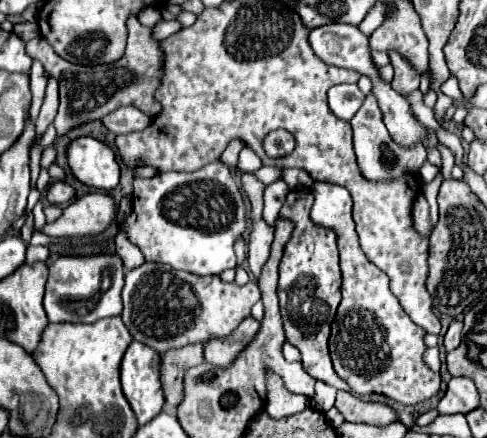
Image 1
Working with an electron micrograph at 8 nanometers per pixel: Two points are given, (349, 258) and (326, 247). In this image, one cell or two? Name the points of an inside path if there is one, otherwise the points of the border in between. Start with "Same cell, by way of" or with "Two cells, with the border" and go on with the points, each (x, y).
Two cells, with the border (311, 189), (315, 198), (309, 213), (311, 221), (315, 225), (332, 228), (337, 234), (339, 265), (341, 268), (341, 302), (331, 325), (330, 336)

